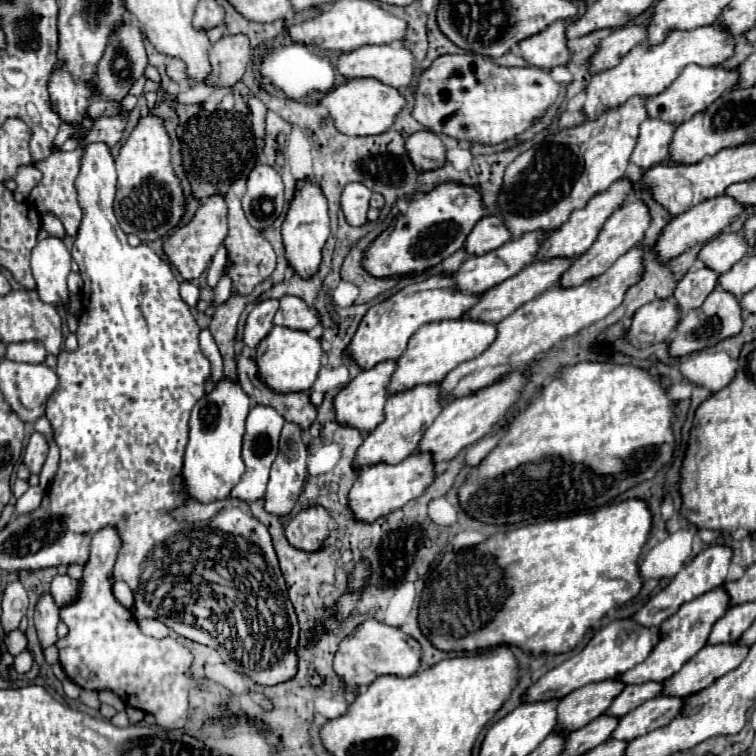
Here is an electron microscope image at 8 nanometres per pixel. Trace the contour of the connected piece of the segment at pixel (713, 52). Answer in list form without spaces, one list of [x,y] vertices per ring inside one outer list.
[[[711,24],[711,26],[687,30],[687,32],[673,30],[659,46],[649,46],[647,42],[643,42],[635,46],[629,54],[625,54],[625,58],[621,58],[621,62],[615,68],[591,76],[585,88],[583,114],[587,116],[587,120],[595,120],[605,110],[623,106],[625,100],[631,96],[643,96],[643,98],[657,96],[661,94],[661,90],[673,84],[673,80],[681,74],[681,70],[687,64],[717,66],[725,62],[731,54],[733,54],[733,38],[719,24]]]

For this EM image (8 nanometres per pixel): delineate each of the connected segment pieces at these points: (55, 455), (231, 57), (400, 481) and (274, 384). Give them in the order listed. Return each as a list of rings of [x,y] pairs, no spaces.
[[[49,442],[49,456],[47,456],[47,460],[45,460],[45,464],[43,464],[43,470],[41,470],[41,474],[39,474],[39,478],[41,478],[39,486],[41,486],[43,490],[45,490],[45,488],[51,484],[51,480],[55,478],[57,468],[59,468],[59,448],[57,448],[55,442]]]
[[[223,36],[217,44],[211,46],[209,62],[211,74],[205,80],[205,84],[213,84],[219,88],[229,88],[237,84],[243,78],[247,64],[251,62],[247,36]]]
[[[411,454],[409,458],[405,458],[395,466],[381,462],[363,468],[357,474],[355,484],[349,490],[349,508],[353,512],[353,518],[357,518],[359,522],[375,522],[377,518],[383,518],[385,514],[391,514],[393,510],[405,506],[409,500],[421,496],[431,482],[433,482],[433,460],[429,454]]]
[[[273,326],[271,332],[259,342],[253,360],[257,362],[257,376],[261,378],[261,382],[265,382],[265,386],[277,390],[279,394],[291,394],[293,390],[305,392],[315,384],[321,370],[323,354],[325,352],[321,348],[321,340],[309,338],[307,332]]]

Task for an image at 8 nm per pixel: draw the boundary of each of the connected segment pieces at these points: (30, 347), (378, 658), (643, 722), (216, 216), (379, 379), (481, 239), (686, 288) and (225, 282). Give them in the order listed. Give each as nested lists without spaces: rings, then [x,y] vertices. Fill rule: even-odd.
[[[41,342],[7,344],[7,354],[5,354],[5,358],[13,362],[31,362],[31,364],[45,362],[45,356],[47,356],[47,350],[43,348]]]
[[[377,620],[361,622],[351,636],[345,636],[333,660],[333,670],[347,686],[369,686],[381,674],[411,676],[419,670],[421,646],[411,636],[403,634],[399,628],[391,628]]]
[[[671,696],[651,698],[649,702],[637,706],[637,710],[631,710],[629,714],[621,716],[611,738],[629,742],[655,728],[667,726],[681,712],[681,706],[683,698],[671,698]]]
[[[211,196],[199,206],[199,210],[195,212],[195,216],[191,218],[189,224],[179,226],[173,234],[169,234],[163,240],[163,252],[165,252],[167,260],[171,260],[171,266],[177,268],[177,272],[185,280],[193,280],[205,272],[209,260],[213,260],[213,256],[219,250],[219,246],[223,244],[225,236],[227,236],[227,204],[225,204],[223,196]]]
[[[393,360],[381,362],[381,364],[373,366],[371,370],[361,370],[357,374],[357,378],[353,378],[345,388],[341,388],[339,394],[333,398],[337,422],[341,422],[341,426],[353,426],[355,430],[361,430],[361,432],[375,430],[375,426],[379,426],[379,422],[383,420],[383,406],[385,406],[385,400],[389,396],[385,386],[387,386],[393,370],[395,370]]]
[[[483,216],[471,230],[465,242],[465,252],[469,256],[481,256],[491,250],[497,250],[499,246],[509,242],[509,238],[511,234],[499,216]]]
[[[701,266],[699,270],[693,268],[689,270],[675,286],[675,300],[677,300],[677,308],[685,314],[689,310],[695,310],[703,304],[703,300],[715,290],[717,286],[717,274],[705,266]]]
[[[223,274],[221,276],[221,280],[219,280],[219,284],[217,284],[217,288],[215,288],[215,298],[213,298],[213,306],[219,306],[221,302],[227,302],[229,300],[229,296],[231,296],[231,280],[227,278],[227,274]]]

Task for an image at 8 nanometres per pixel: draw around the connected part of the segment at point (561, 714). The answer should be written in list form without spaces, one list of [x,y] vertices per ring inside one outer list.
[[[605,680],[587,684],[567,696],[561,698],[557,704],[557,730],[573,732],[595,720],[597,716],[605,714],[613,698],[625,688],[619,680]]]

